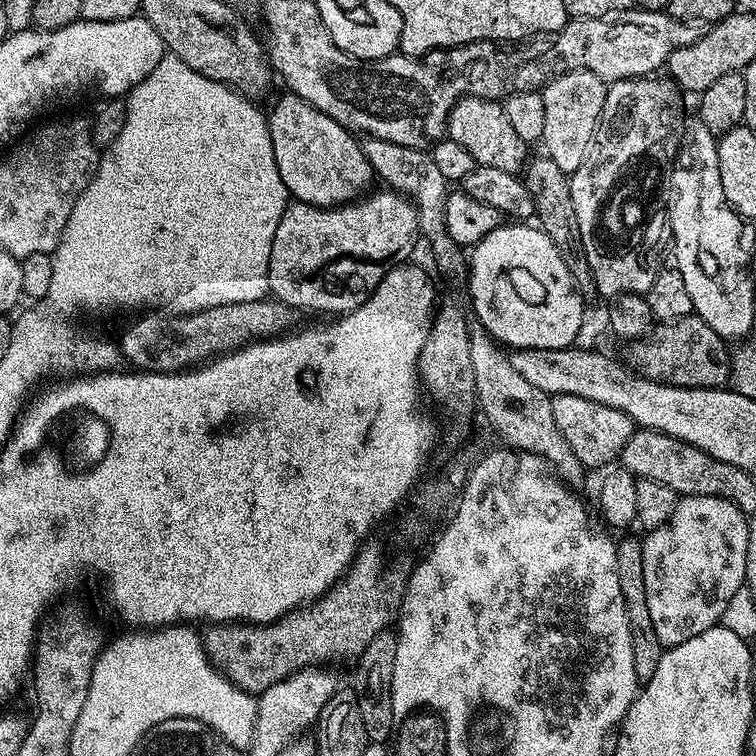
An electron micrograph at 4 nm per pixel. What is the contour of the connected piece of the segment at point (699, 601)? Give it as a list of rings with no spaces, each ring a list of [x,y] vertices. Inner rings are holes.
[[[680,496],[668,521],[643,537],[647,607],[664,648],[673,648],[694,638],[694,634],[717,627],[730,598],[745,587],[748,521],[745,509],[726,498]]]

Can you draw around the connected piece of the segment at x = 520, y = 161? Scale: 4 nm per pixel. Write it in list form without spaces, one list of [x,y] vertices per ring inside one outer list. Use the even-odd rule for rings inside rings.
[[[479,94],[462,96],[450,110],[446,136],[447,139],[458,142],[458,146],[465,148],[469,154],[474,154],[477,165],[481,168],[519,173],[525,167],[526,143],[510,124],[504,105],[499,99]]]

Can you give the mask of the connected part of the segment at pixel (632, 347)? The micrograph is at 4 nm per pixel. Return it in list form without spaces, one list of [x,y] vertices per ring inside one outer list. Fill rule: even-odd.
[[[695,314],[660,322],[647,336],[627,345],[629,369],[659,384],[679,388],[722,388],[730,380],[729,345]]]

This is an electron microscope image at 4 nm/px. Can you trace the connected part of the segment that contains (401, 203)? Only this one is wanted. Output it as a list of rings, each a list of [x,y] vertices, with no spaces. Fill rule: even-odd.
[[[372,190],[364,197],[341,204],[334,208],[316,208],[312,204],[301,204],[299,202],[289,203],[288,209],[282,214],[282,222],[278,222],[278,231],[274,234],[274,246],[270,246],[270,270],[268,271],[268,290],[275,299],[288,304],[291,308],[299,308],[312,312],[332,312],[328,314],[343,314],[352,312],[358,306],[362,306],[362,302],[366,302],[366,298],[370,298],[370,294],[378,286],[378,282],[382,282],[382,278],[391,268],[397,264],[403,264],[409,259],[408,256],[416,248],[416,240],[421,239],[420,227],[418,226],[418,214],[416,208],[408,201],[408,199],[399,192],[391,190],[380,190],[384,192],[376,192]]]

